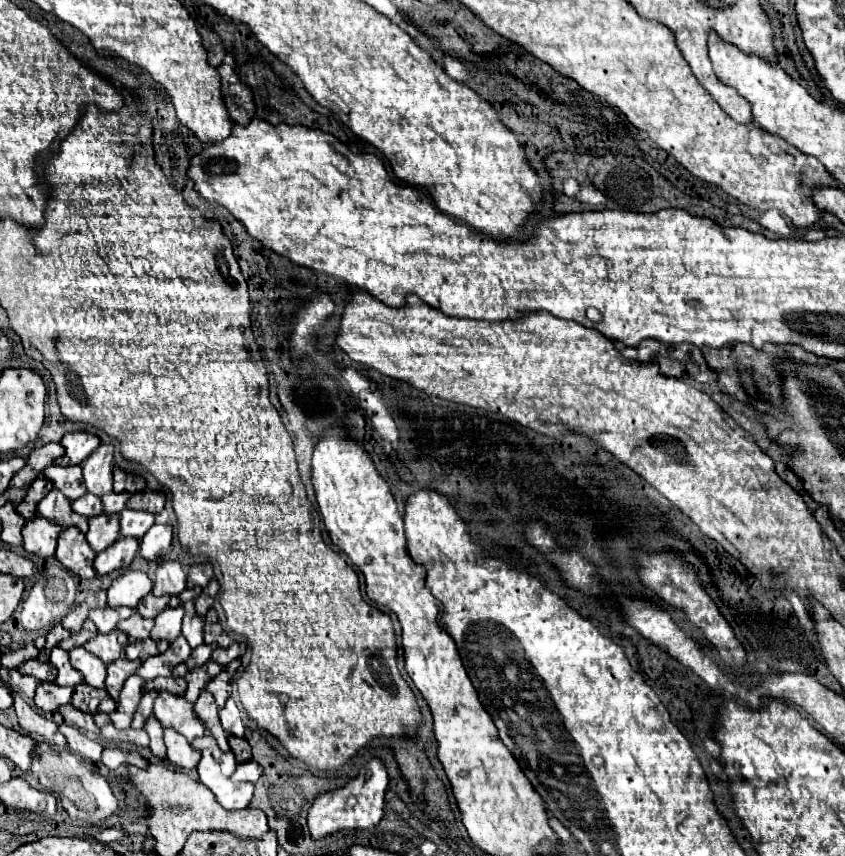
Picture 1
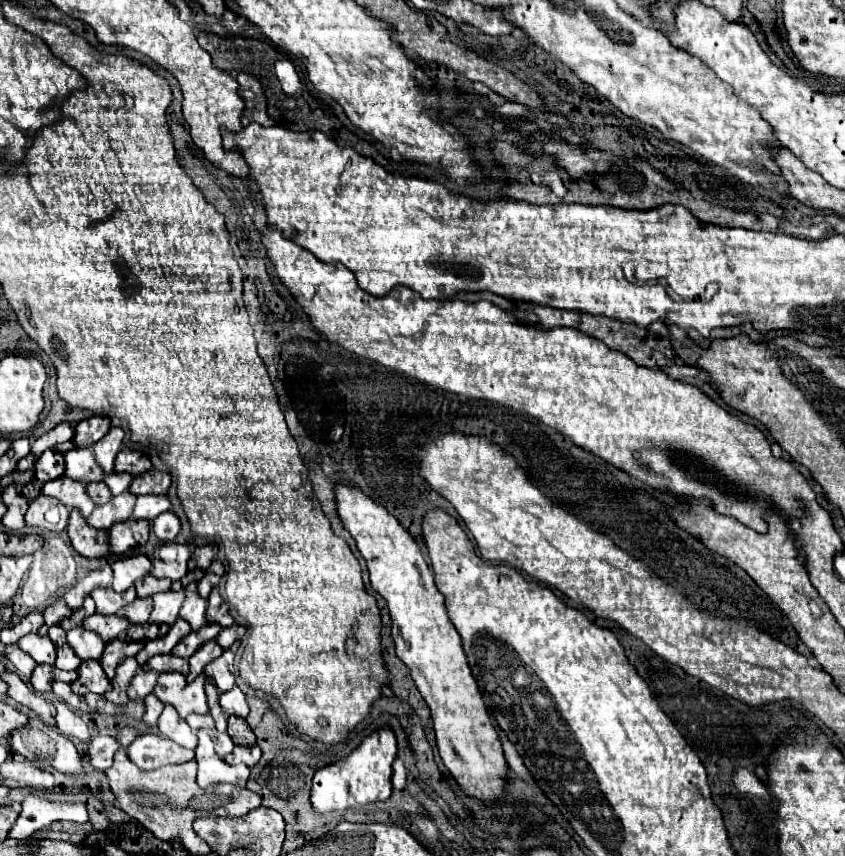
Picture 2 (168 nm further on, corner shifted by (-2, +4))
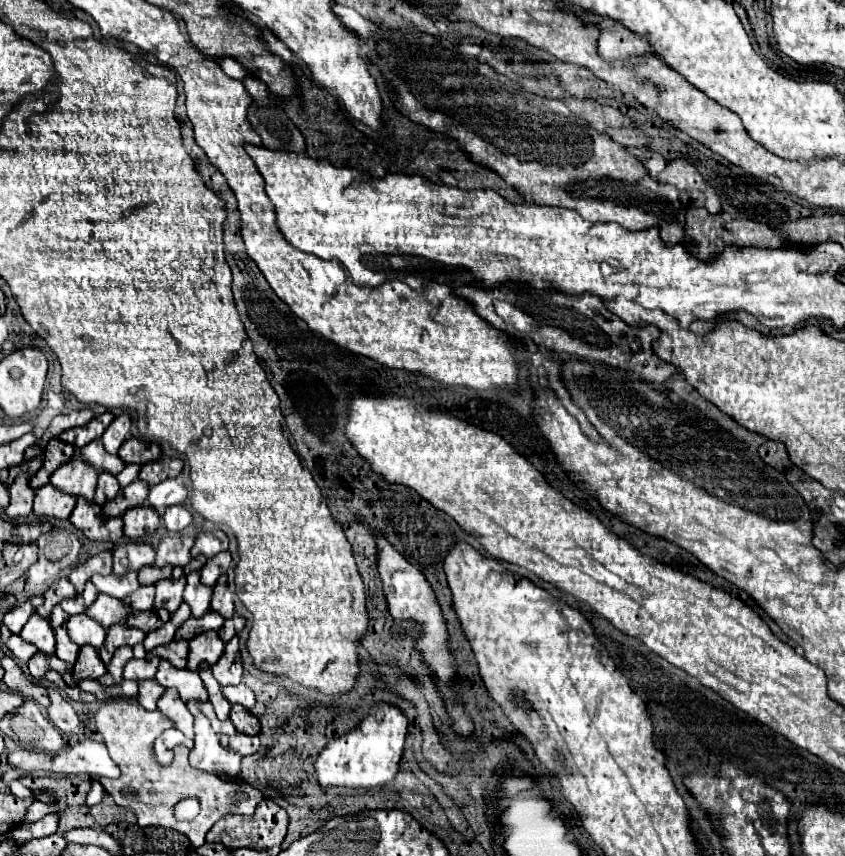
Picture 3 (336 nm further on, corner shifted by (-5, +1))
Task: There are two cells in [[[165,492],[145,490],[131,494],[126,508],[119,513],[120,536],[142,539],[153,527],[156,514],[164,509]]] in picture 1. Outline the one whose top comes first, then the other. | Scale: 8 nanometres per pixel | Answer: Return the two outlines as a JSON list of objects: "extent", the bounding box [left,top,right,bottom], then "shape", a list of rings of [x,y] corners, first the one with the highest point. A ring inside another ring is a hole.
[{"extent":[126,491,166,514],"shape":[[[141,491],[131,494],[126,502],[126,508],[133,510],[148,511],[157,514],[164,509],[166,491]]]},{"extent":[119,508,156,540],"shape":[[[128,508],[123,509],[119,514],[120,536],[138,540],[142,539],[148,529],[153,527],[156,519],[156,514]]]}]

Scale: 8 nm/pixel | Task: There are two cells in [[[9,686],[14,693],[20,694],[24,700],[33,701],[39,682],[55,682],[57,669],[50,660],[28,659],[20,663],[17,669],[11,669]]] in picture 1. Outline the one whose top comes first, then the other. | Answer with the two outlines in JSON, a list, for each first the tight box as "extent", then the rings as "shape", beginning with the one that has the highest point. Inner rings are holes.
[{"extent":[17,658,57,682],"shape":[[[38,658],[28,659],[20,663],[17,671],[23,675],[33,675],[33,678],[36,678],[38,682],[55,682],[57,675],[57,669],[52,666],[50,660],[40,661]]]},{"extent":[9,669,38,701],"shape":[[[11,669],[9,686],[14,693],[20,694],[24,697],[24,700],[33,701],[35,697],[36,687],[38,686],[38,680],[33,678],[33,675],[23,675],[17,669]]]}]

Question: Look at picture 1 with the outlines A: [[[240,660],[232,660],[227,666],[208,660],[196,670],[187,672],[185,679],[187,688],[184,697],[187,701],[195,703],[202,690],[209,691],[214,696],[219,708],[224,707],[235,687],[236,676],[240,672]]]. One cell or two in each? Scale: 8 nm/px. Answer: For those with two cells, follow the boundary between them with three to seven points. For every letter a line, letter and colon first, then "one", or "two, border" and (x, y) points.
A: two, border (222, 666), (219, 673), (205, 685), (205, 689)

